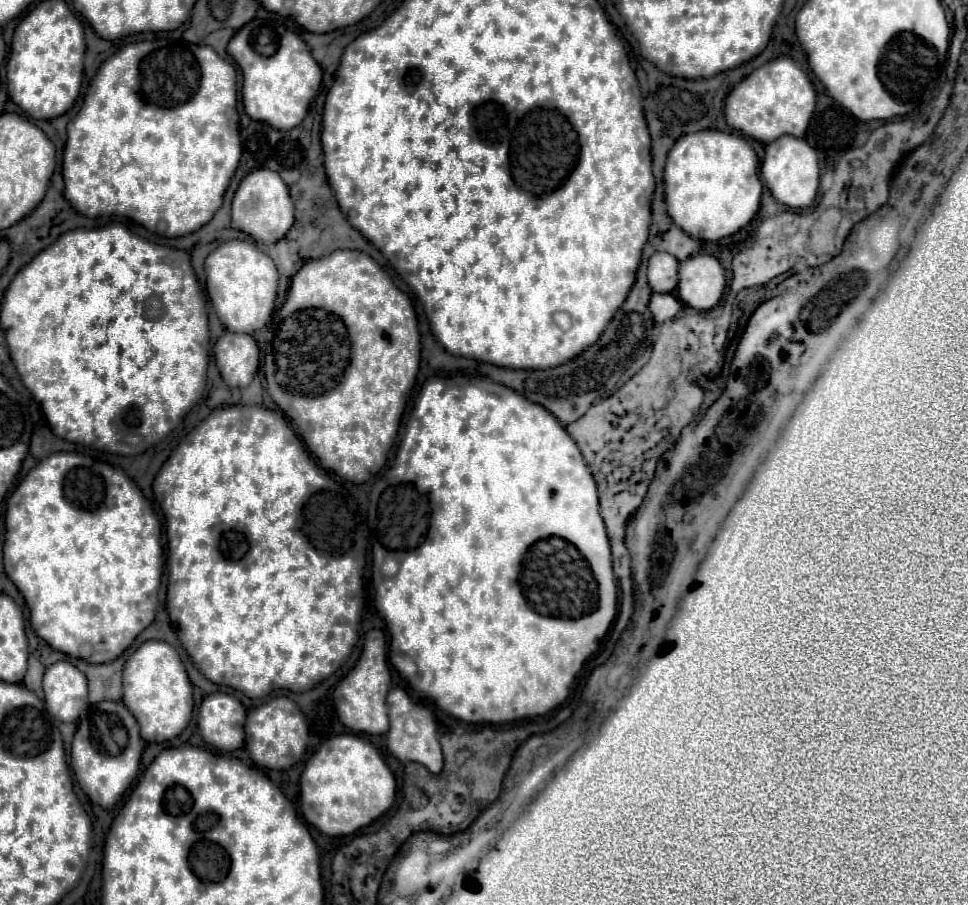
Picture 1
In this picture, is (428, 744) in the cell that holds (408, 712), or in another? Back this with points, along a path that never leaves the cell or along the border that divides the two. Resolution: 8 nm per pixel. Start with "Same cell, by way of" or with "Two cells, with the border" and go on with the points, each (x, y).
Same cell, by way of (423, 724)

